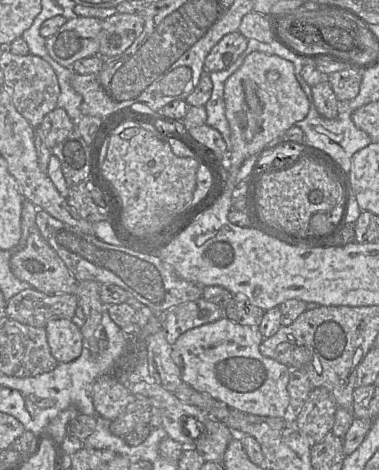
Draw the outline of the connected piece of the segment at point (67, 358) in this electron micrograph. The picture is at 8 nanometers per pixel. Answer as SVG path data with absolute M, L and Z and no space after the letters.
M52 320L45 329L51 354L58 363L74 361L81 355L83 336L77 321Z

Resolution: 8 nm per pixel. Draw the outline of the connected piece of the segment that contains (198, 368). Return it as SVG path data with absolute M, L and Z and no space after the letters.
M223 316L215 322L181 334L172 345L171 357L180 369L182 380L198 392L206 393L230 408L244 413L283 418L290 405L287 390L290 368L260 353L259 346L263 339L258 327L240 325Z

